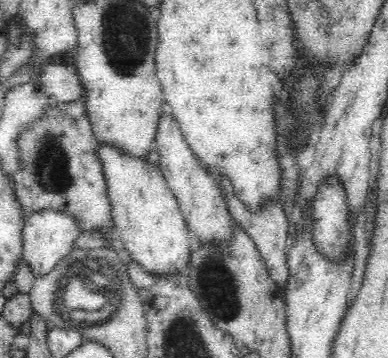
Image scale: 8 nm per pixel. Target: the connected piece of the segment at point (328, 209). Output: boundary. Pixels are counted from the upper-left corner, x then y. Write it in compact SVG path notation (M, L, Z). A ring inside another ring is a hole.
M336 173L326 174L321 182L316 184L317 192L303 202L304 222L309 224L308 238L312 239L312 247L336 266L343 266L347 258L354 254L354 228L355 223L353 212L348 202L348 190L344 188L344 181L336 177Z

